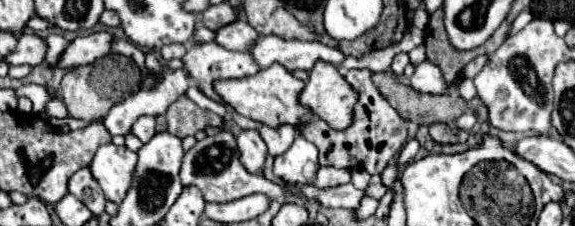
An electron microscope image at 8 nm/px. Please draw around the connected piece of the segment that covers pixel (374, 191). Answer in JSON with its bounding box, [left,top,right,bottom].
[365,175,389,199]

